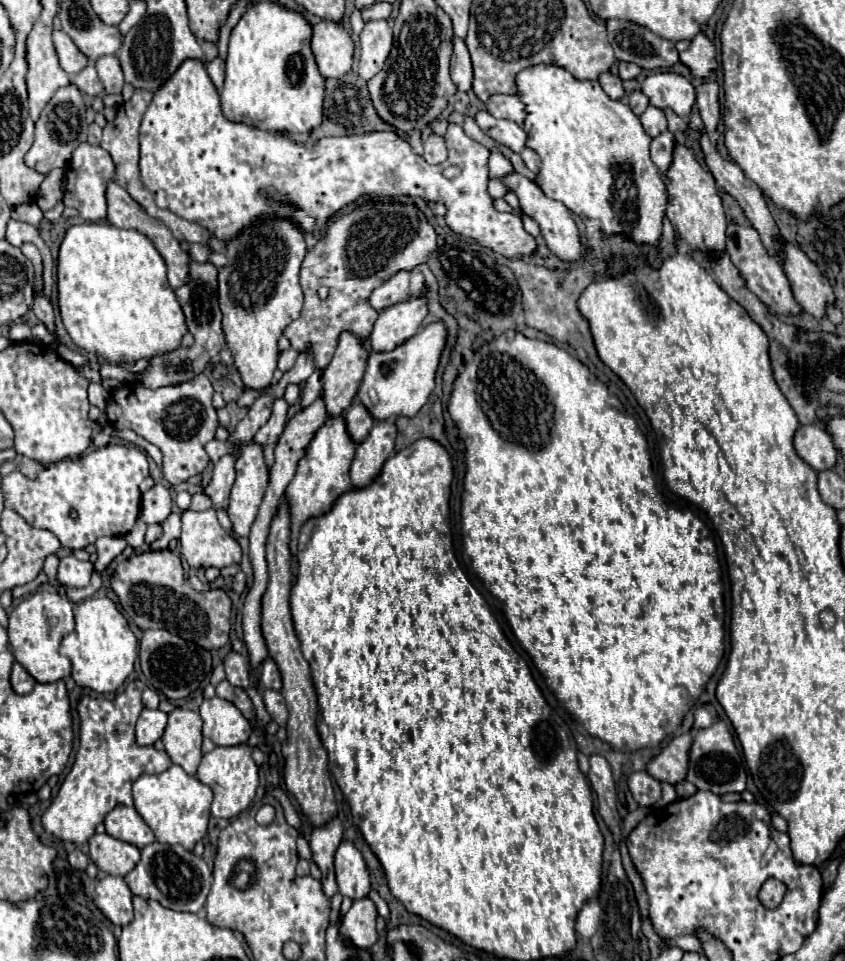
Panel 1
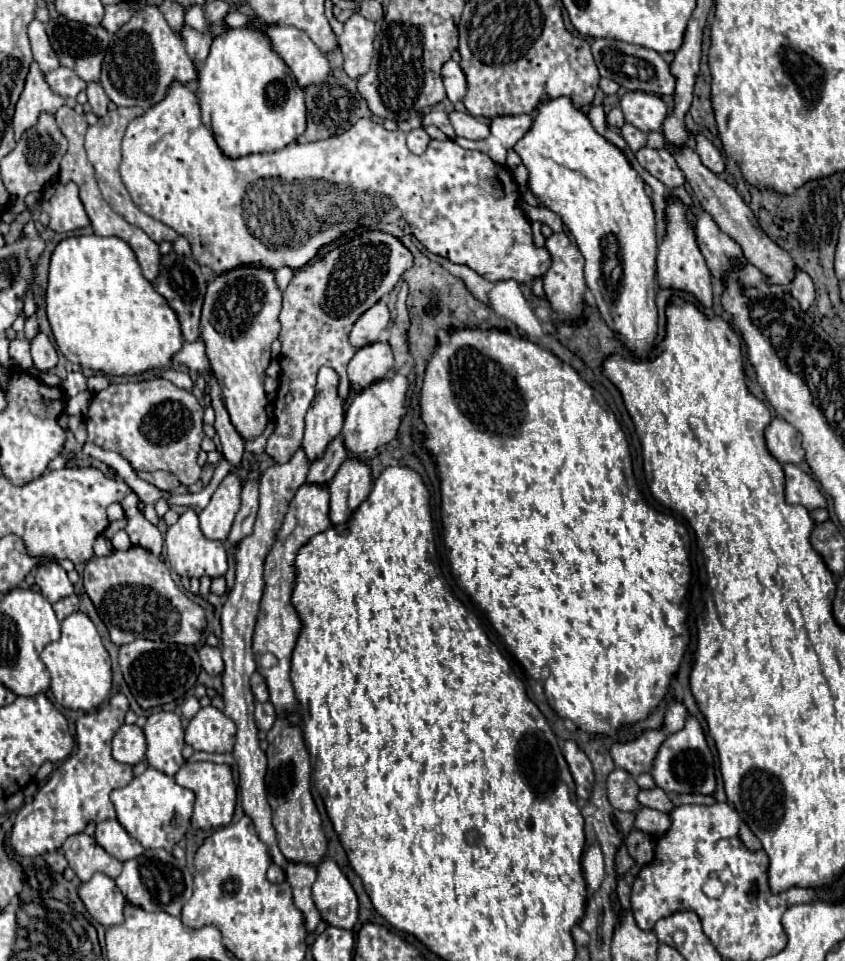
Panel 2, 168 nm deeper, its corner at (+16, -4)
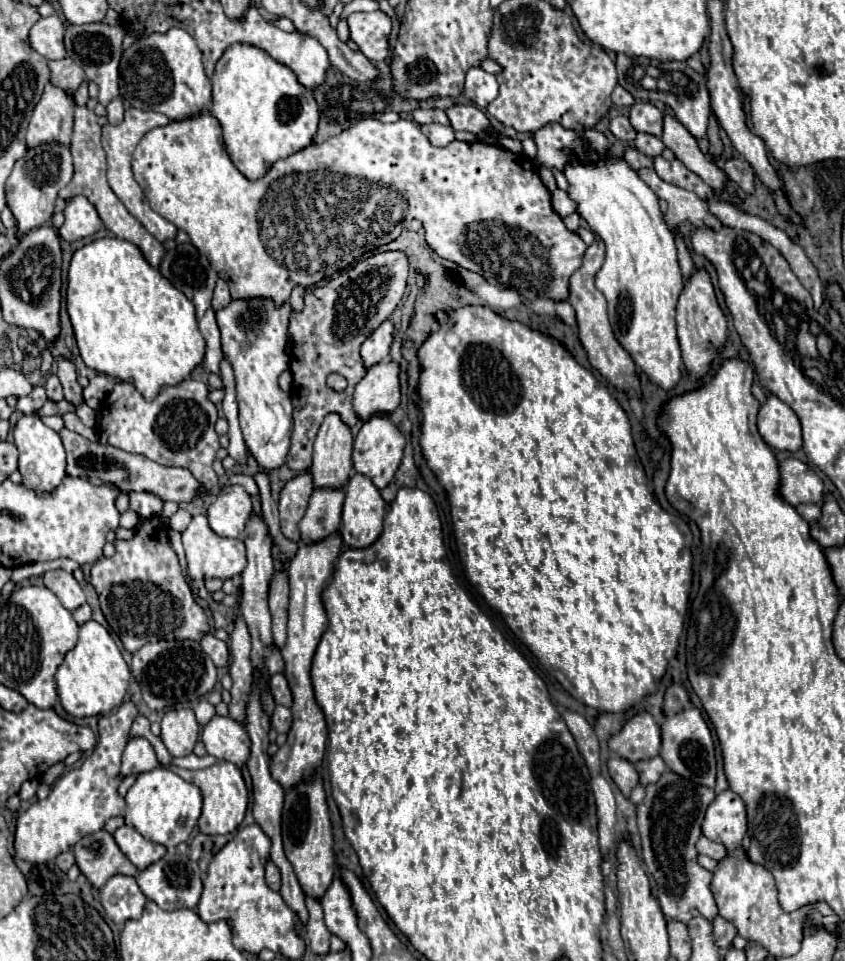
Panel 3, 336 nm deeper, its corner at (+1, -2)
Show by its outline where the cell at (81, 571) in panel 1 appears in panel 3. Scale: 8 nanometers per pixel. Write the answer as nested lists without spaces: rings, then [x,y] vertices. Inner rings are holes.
[[[49,570],[43,574],[43,582],[67,610],[75,610],[85,604],[85,592],[71,572]]]

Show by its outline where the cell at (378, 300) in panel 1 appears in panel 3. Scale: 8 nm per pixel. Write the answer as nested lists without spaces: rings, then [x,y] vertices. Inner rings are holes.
[[[385,320],[361,346],[361,358],[365,362],[365,368],[385,360],[389,356],[389,348],[393,342],[393,320]]]

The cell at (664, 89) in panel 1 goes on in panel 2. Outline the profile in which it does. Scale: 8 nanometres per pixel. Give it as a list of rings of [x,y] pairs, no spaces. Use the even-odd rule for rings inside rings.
[[[626,92],[620,100],[624,120],[642,132],[658,132],[666,118],[666,104],[660,96],[646,92]]]

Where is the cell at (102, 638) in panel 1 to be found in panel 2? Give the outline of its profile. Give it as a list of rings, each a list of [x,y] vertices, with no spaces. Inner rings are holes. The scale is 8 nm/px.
[[[74,612],[62,620],[60,640],[48,644],[40,652],[40,660],[50,672],[50,690],[60,706],[72,710],[94,710],[108,698],[112,686],[110,656],[102,644],[96,626],[84,612]]]

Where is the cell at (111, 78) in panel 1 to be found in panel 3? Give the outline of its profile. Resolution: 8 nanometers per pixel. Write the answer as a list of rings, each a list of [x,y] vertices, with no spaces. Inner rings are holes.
[[[115,96],[109,104],[107,104],[107,120],[111,124],[119,124],[123,120],[123,100],[121,96]]]

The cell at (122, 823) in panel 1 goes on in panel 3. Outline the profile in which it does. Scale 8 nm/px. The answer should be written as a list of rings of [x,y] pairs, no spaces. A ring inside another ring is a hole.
[[[121,826],[113,832],[117,846],[121,848],[121,852],[139,868],[147,868],[149,864],[157,862],[159,858],[163,858],[165,854],[165,846],[161,844],[153,844],[149,840],[145,840],[133,826]]]

